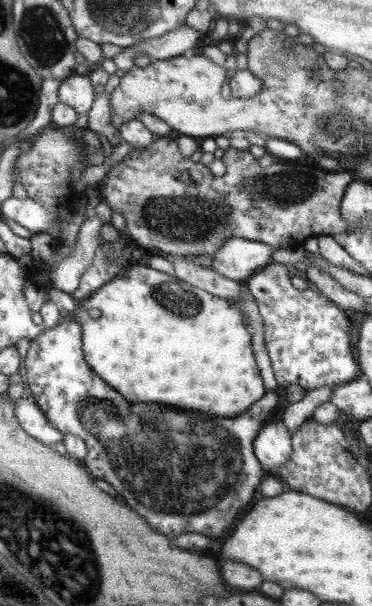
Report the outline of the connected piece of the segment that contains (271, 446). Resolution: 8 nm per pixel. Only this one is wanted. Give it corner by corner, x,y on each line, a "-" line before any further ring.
267,420
252,443
252,452
267,475
290,458
291,438
280,420

